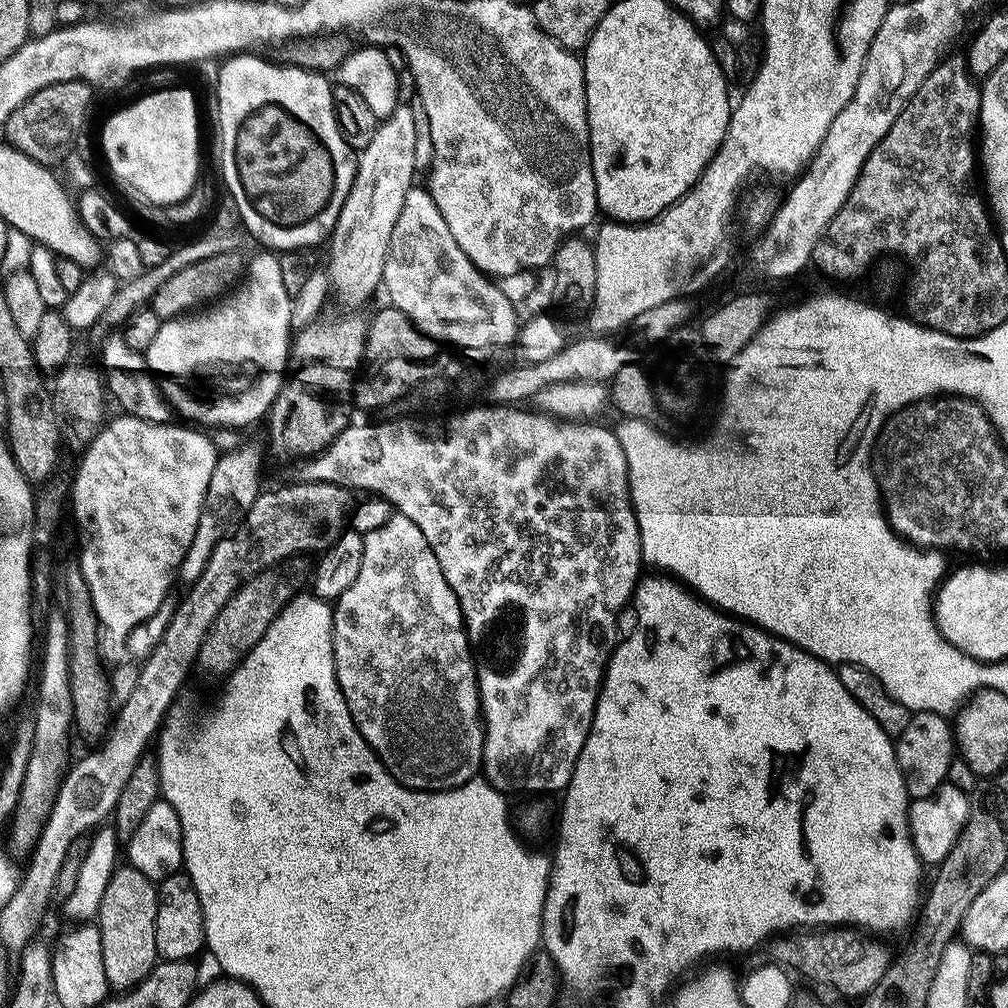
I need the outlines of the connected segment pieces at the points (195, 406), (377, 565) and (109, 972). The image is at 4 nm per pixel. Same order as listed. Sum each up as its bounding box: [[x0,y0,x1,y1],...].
[[146,254,294,429],[334,514,486,792],[98,866,160,994]]

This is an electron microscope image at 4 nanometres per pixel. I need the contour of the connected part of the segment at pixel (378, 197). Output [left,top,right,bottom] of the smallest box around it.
[326,106,417,310]

